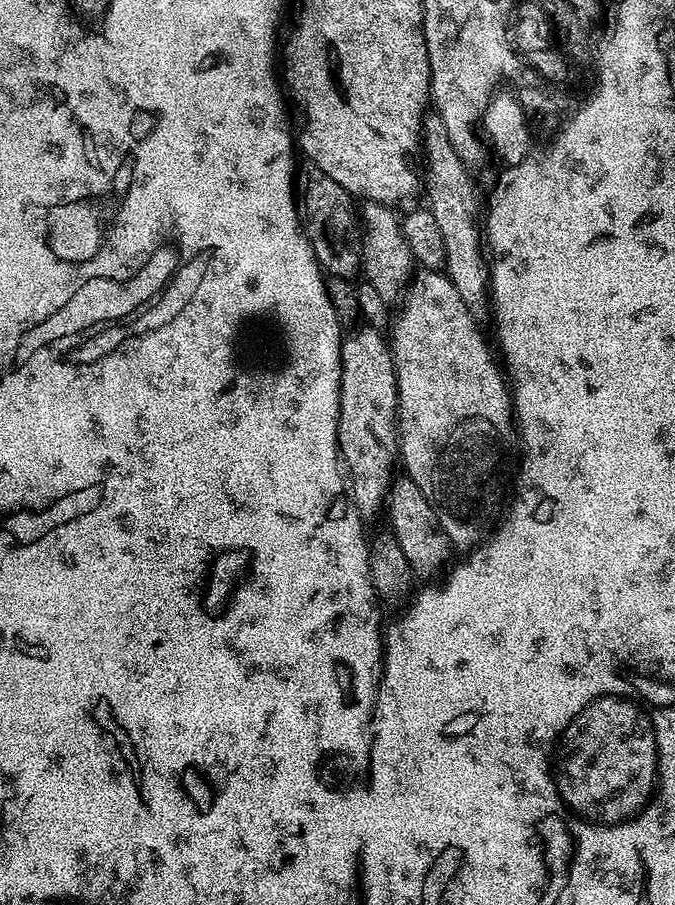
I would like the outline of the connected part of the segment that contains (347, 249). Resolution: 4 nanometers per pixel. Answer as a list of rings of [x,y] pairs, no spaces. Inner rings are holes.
[[[297,167],[294,172],[294,203],[300,228],[316,256],[317,264],[329,277],[352,278],[358,272],[358,252],[344,241],[348,227],[354,224],[354,208],[352,212],[348,205],[350,197],[342,186],[338,186],[338,182],[334,182],[334,178],[322,174],[322,170],[303,167]]]

